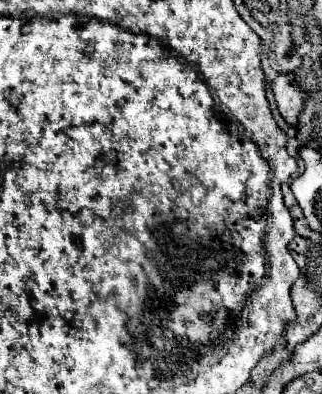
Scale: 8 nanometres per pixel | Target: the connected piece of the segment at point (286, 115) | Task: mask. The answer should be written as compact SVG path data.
M293 73L289 75L277 75L277 79L271 83L276 104L283 119L291 125L295 121L295 129L298 126L298 116L303 109L303 91L297 83L293 83Z

